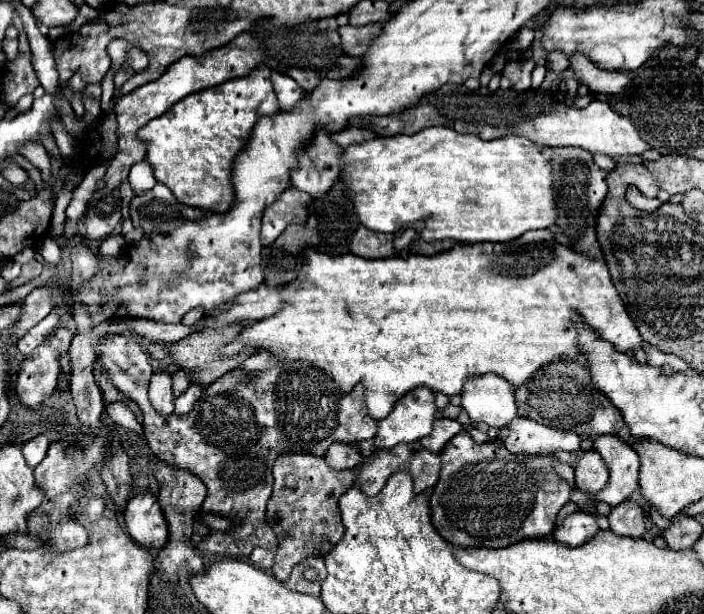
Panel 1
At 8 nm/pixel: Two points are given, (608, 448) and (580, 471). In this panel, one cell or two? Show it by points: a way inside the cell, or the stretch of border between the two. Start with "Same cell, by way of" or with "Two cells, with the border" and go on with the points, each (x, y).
Two cells, with the border (591, 496), (598, 495), (604, 491), (609, 481), (609, 471), (605, 461), (595, 451)

